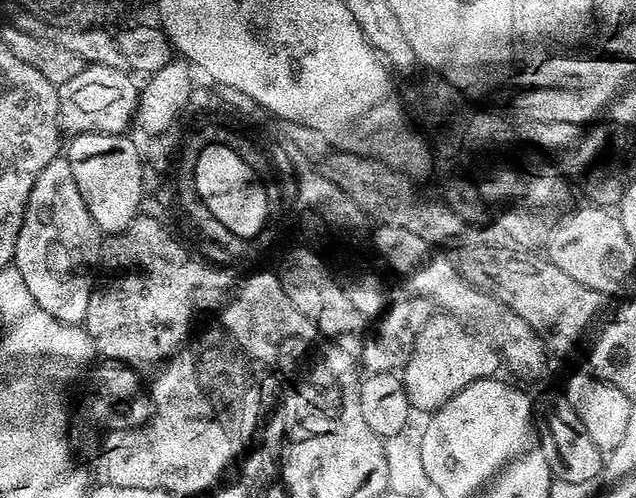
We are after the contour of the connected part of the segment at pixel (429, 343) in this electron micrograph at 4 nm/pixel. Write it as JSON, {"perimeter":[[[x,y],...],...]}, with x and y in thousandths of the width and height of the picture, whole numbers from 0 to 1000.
{"perimeter":[[[681,631],[651,687],[649,707],[632,741],[632,761],[649,821],[678,831],[747,763],[778,757],[785,739],[789,739],[786,713],[763,683],[753,683],[712,635]]]}

